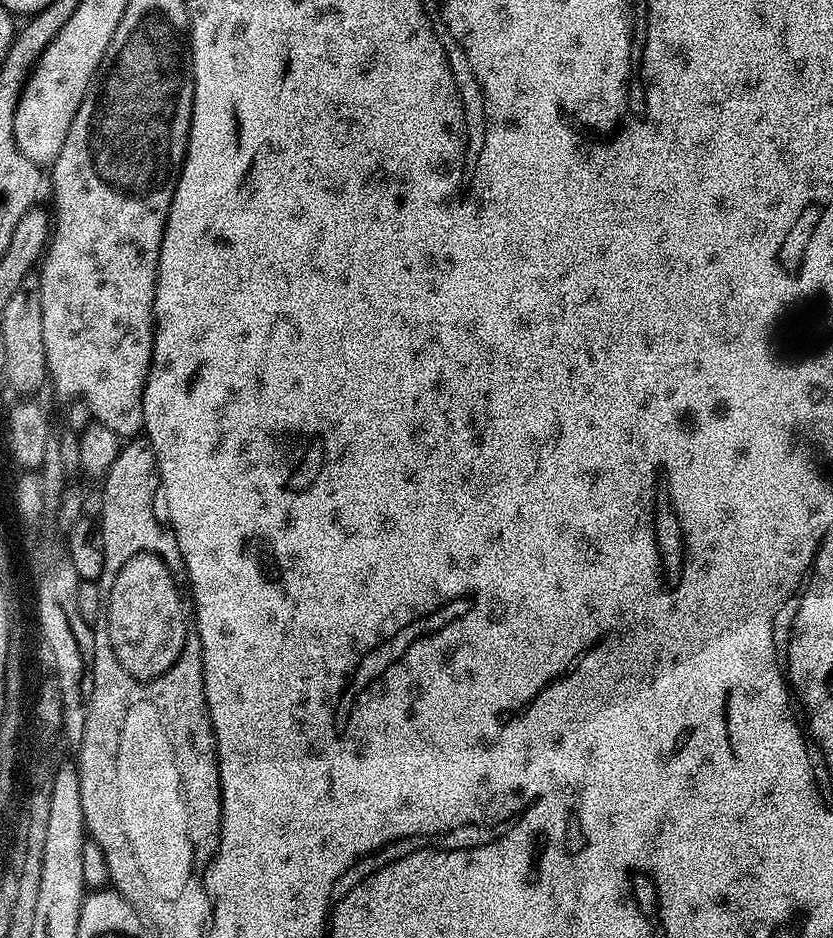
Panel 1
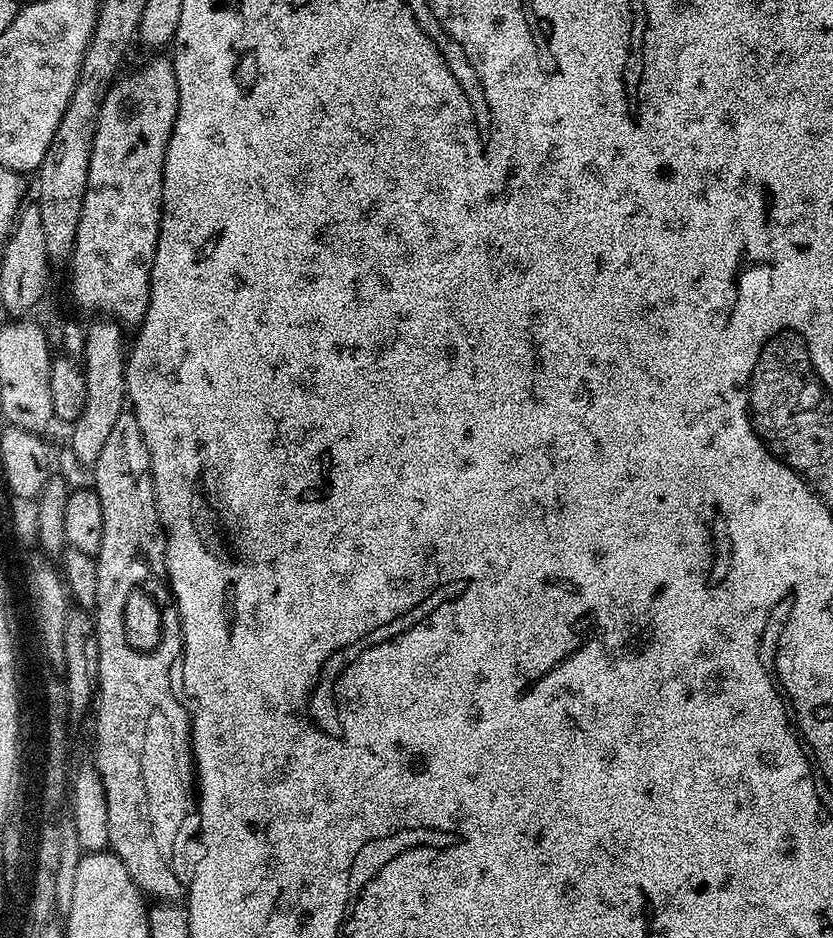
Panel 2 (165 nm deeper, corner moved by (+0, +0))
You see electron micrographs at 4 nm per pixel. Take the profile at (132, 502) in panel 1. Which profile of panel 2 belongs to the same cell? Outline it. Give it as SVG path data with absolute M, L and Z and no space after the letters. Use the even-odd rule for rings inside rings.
M126 410L118 414L118 422L114 422L114 430L110 430L106 446L102 449L102 454L98 454L95 462L96 481L94 487L98 494L98 502L102 502L102 546L100 553L95 556L98 566L98 598L94 609L94 633L97 642L97 680L95 688L94 716L96 714L96 757L94 763L96 773L102 778L102 786L106 794L106 810L110 810L110 842L108 848L116 853L116 856L126 866L130 878L140 887L141 893L155 898L160 902L180 902L186 896L186 872L183 872L184 864L176 857L176 839L184 832L184 823L188 820L188 815L194 812L194 765L192 763L192 726L190 723L190 712L182 703L181 697L172 693L174 688L174 672L178 661L184 650L184 639L182 638L182 622L176 609L175 603L168 602L160 609L161 614L161 634L160 642L156 648L148 651L134 649L127 642L126 630L124 629L124 607L132 592L144 586L148 580L148 560L163 557L164 554L164 534L160 527L160 514L156 511L156 491L152 488L152 467L150 466L150 454L146 450L144 436L138 426L136 413Z

